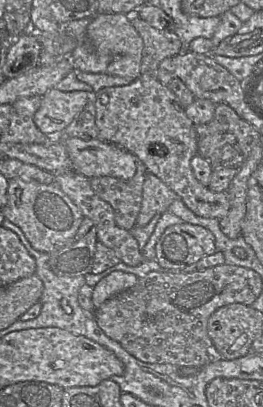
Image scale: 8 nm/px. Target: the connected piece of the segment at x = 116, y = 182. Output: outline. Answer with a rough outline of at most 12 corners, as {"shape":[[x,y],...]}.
{"shape":[[135,155],[131,179],[90,178],[94,192],[130,231],[141,209],[148,173]]}

